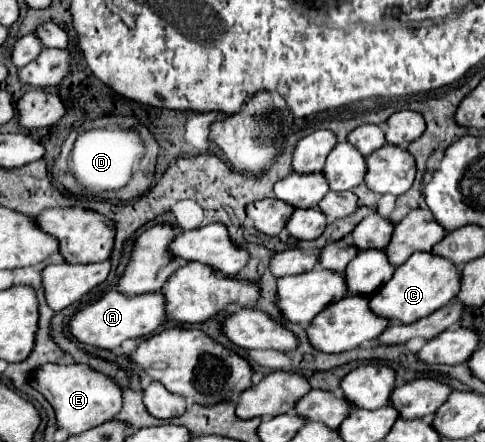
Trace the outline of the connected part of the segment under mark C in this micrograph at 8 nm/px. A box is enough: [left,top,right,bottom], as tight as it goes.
[370,252,460,324]

